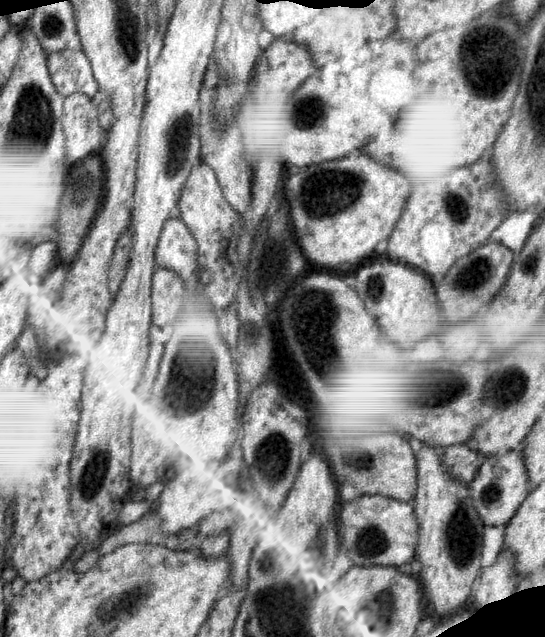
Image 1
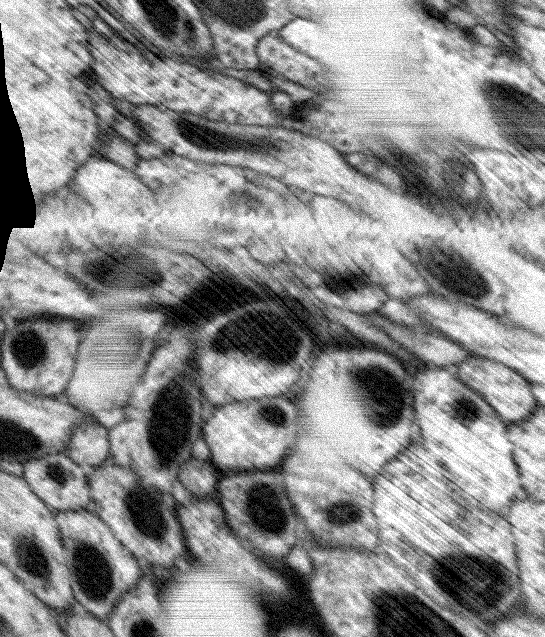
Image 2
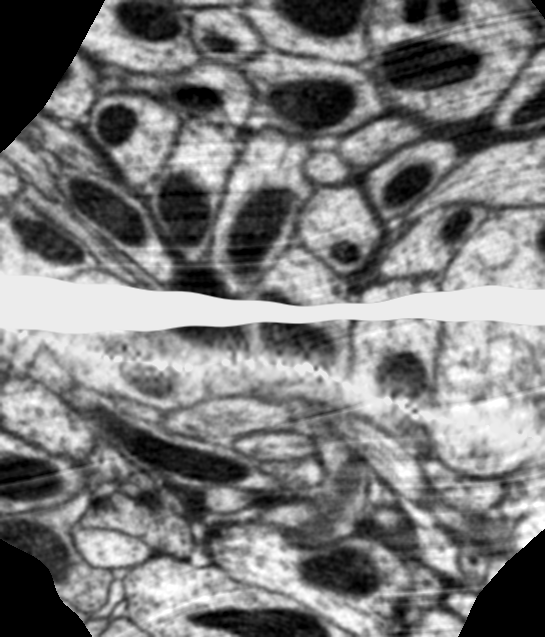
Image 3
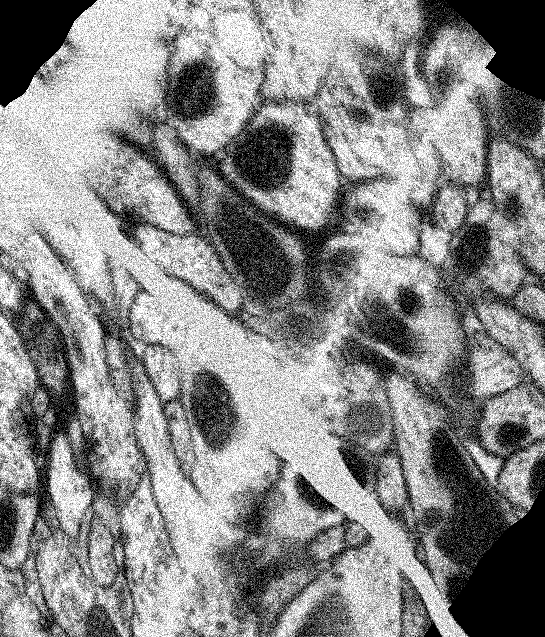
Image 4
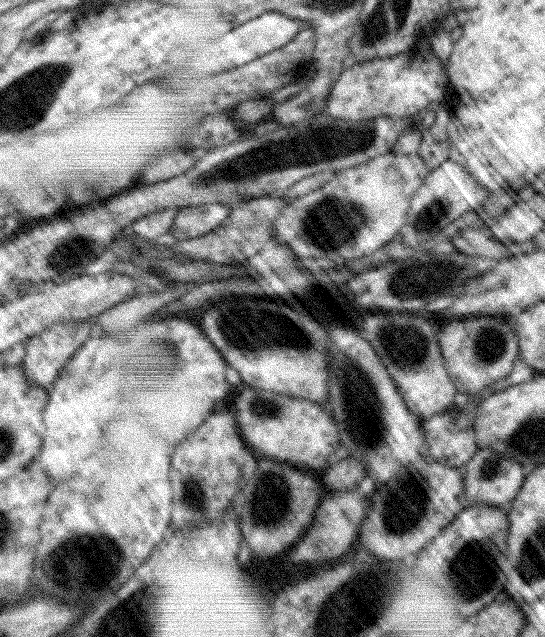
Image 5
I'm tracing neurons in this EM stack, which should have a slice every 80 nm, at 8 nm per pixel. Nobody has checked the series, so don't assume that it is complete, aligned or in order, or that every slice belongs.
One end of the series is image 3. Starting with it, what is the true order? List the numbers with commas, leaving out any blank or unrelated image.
3, 5, 2, 1, 4

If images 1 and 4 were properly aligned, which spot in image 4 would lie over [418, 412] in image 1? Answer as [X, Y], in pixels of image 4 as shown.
[464, 298]

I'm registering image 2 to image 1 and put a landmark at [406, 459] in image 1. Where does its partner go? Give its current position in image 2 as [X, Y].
[101, 403]

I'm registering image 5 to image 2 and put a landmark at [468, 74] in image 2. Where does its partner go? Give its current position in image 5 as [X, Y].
[76, 63]

